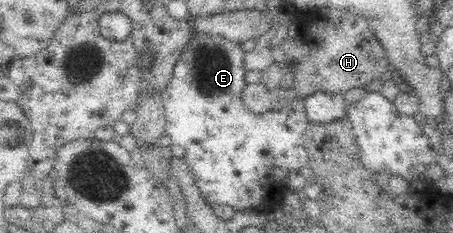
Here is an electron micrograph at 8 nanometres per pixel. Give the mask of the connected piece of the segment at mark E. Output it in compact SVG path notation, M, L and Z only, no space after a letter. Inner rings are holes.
M194 32L174 64L166 89L161 91L166 111L164 134L184 149L182 160L186 162L196 188L209 207L226 206L235 213L248 209L268 213L276 207L276 197L284 198L284 193L288 191L284 183L286 175L296 174L301 167L307 166L308 152L303 135L310 123L306 120L302 97L280 101L278 108L260 115L245 108L243 91L248 84L244 80L248 71L244 61L246 52L239 42Z

